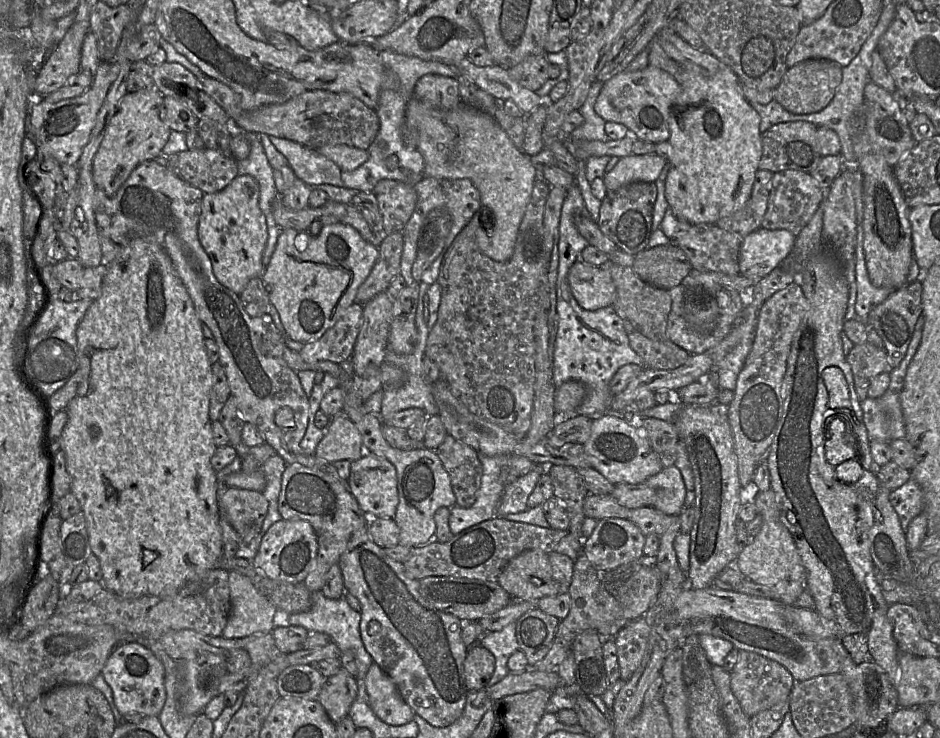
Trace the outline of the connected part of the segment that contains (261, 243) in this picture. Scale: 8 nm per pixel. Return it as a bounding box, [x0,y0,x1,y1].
[198,175,268,296]

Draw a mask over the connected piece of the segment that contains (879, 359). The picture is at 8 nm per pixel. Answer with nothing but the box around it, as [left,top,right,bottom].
[846,342,893,402]

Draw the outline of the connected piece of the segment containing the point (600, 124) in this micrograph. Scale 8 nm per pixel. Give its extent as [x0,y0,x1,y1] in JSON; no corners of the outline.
[570,80,609,142]

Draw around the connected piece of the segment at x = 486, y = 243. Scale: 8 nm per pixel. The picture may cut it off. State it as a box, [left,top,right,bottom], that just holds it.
[405,98,537,261]

